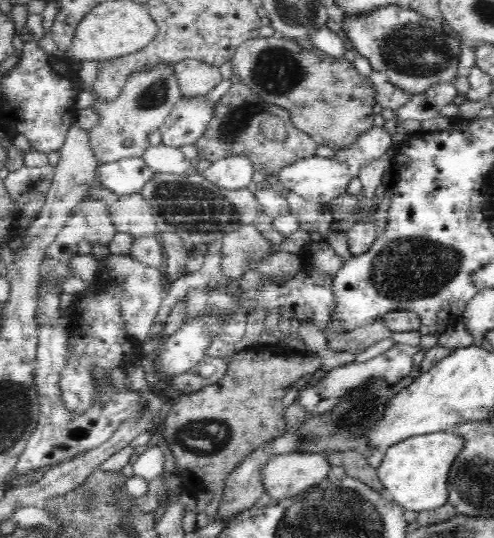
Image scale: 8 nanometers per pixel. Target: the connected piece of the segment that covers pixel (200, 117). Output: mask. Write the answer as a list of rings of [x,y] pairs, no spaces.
[[[207,95],[181,99],[158,128],[165,146],[193,146],[209,128],[215,116],[215,103]]]

